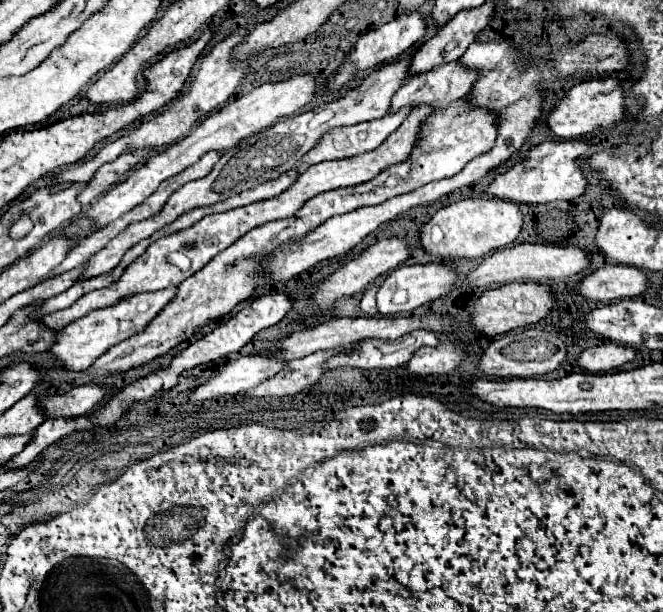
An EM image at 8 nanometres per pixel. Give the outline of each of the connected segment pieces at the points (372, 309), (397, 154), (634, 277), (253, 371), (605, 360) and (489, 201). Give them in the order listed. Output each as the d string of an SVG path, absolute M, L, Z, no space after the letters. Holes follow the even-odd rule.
M373 284L373 286L369 286L369 288L365 290L365 294L363 294L363 298L361 298L361 310L363 310L367 316L377 316L377 314L379 314L379 312L377 312L377 306L375 306L375 294L377 294L377 290L379 290L379 286Z
M417 106L413 108L413 112L403 120L403 124L373 152L363 154L363 156L355 156L351 160L337 160L337 162L323 162L323 164L315 164L311 168L307 168L307 172L303 172L299 176L299 180L295 184L291 184L291 188L287 188L285 192L281 192L279 196L243 206L243 208L235 208L229 212L221 212L221 214L211 214L203 220L199 220L195 226L189 226L187 230L179 230L177 234L169 234L165 238L155 240L133 264L129 264L129 268L125 270L125 274L111 284L111 288L103 288L99 292L89 292L87 296L79 298L75 306L63 310L63 312L53 312L47 314L43 318L43 328L47 330L61 330L67 324L75 322L77 318L83 318L85 314L89 314L91 310L99 310L99 308L109 308L119 304L121 300L139 294L139 292L155 292L155 290L163 290L169 286L177 286L179 282L183 282L185 278L193 276L195 272L199 272L199 268L203 268L209 260L213 260L219 252L223 252L225 248L229 248L235 240L239 240L241 236L245 236L249 230L257 228L259 224L265 222L273 222L273 220L281 220L281 218L289 218L293 216L309 198L327 192L327 190L335 190L335 188L347 188L347 186L357 186L363 182L369 182L371 178L375 178L379 172L383 172L385 168L405 162L417 140L419 140L419 130L421 124L427 120L427 116L431 114L431 106ZM149 278L153 282L159 284L149 284Z
M605 264L593 274L585 276L575 288L581 296L595 302L637 298L647 290L647 276L643 270L623 264Z
M239 356L235 360L229 360L221 370L217 370L213 378L197 386L187 400L203 402L209 398L221 398L227 394L251 390L267 380L267 376L275 376L275 372L283 368L283 364L285 362L267 360L261 356Z
M601 344L587 348L579 356L579 366L591 374L603 374L613 368L621 368L627 362L633 362L637 358L637 350L631 346L619 346L619 344Z
M467 198L441 208L421 228L421 244L425 252L431 252L443 260L475 260L513 244L521 232L521 226L523 214L515 202L501 198Z

